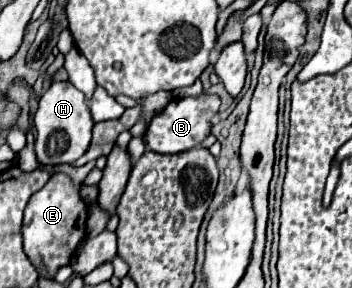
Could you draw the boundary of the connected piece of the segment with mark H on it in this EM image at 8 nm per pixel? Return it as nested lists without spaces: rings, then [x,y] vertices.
[[[55,81],[40,98],[40,106],[34,114],[34,124],[38,130],[36,136],[36,158],[44,166],[70,164],[78,160],[90,146],[92,138],[92,118],[86,104],[86,98],[69,81]]]

